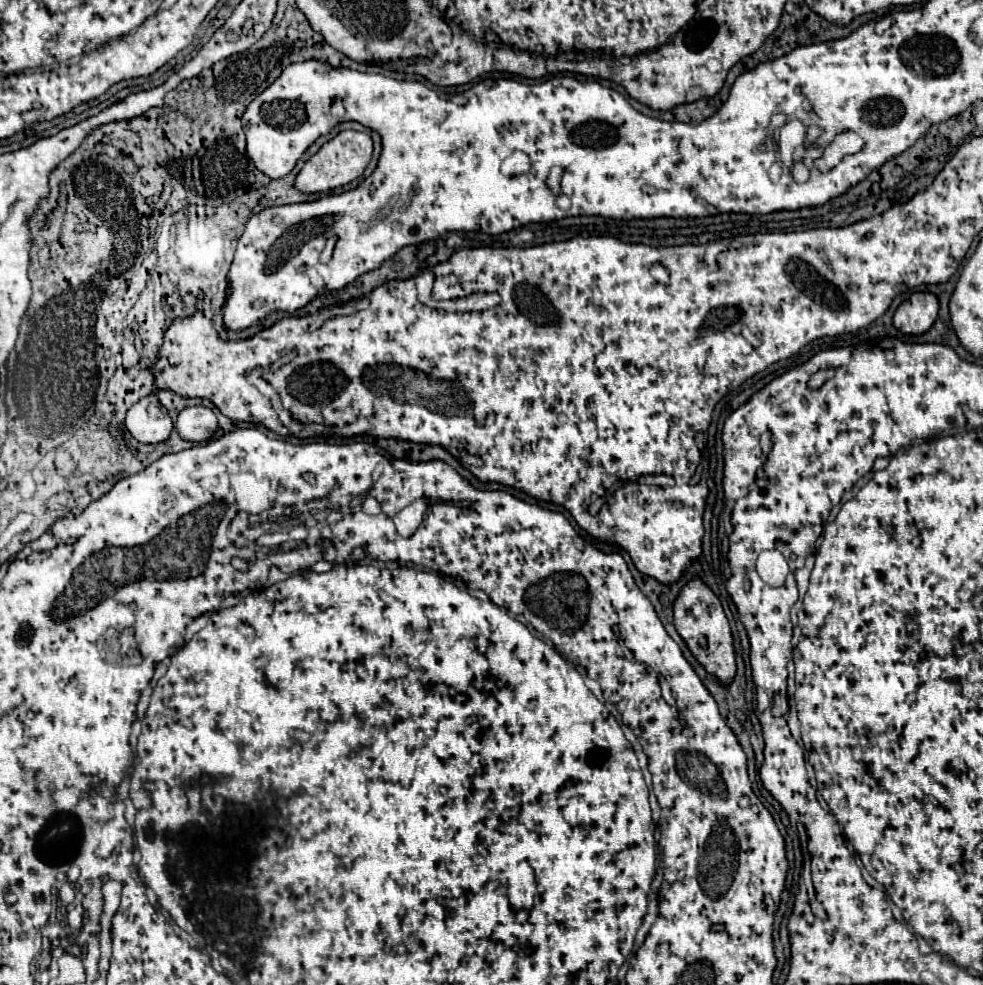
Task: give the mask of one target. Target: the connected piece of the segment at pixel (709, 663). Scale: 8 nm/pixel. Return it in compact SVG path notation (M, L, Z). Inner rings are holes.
M691 579L689 583L683 585L681 593L673 601L673 619L677 633L683 637L683 641L697 657L697 661L715 677L719 677L723 685L731 683L735 675L735 651L733 651L731 627L721 607L721 601L701 579Z

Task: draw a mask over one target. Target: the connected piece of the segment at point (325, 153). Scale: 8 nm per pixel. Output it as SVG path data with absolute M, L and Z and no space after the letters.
M341 131L331 141L327 141L313 157L309 157L303 169L295 177L295 189L301 193L325 193L329 189L341 187L351 183L353 179L361 177L373 151L373 141L367 133L361 131Z

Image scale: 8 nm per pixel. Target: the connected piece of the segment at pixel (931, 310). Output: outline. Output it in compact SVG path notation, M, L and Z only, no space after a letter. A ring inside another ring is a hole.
M913 293L897 307L893 325L905 335L923 335L937 319L937 311L939 301L933 293Z

